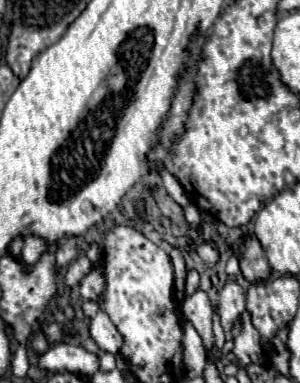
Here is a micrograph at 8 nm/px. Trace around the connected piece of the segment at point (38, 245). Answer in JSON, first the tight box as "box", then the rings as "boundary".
{"box":[22,235,48,263],"boundary":[[[28,235],[26,241],[24,241],[24,249],[22,249],[22,259],[28,261],[28,263],[34,263],[42,253],[44,249],[48,247],[48,241],[44,237],[38,237],[38,235]]]}

